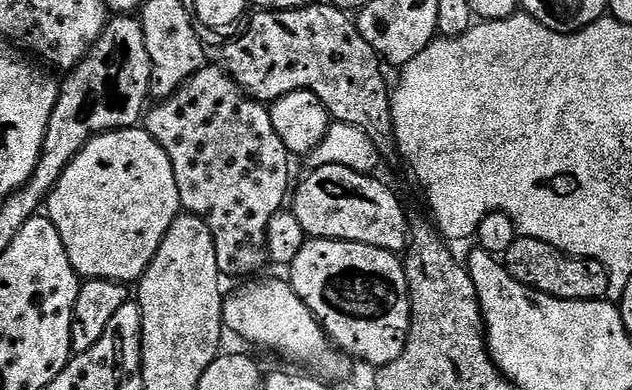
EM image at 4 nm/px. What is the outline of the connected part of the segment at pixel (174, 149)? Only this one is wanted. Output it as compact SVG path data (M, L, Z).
M206 64L204 69L199 70L195 75L191 75L180 85L169 97L164 98L157 106L150 108L143 117L143 127L167 151L167 159L171 159L171 171L175 171L175 183L179 187L179 199L181 200L182 210L186 213L193 213L207 227L211 227L211 239L215 239L215 259L221 272L222 278L241 277L240 279L249 279L254 275L260 274L264 265L270 264L269 259L269 224L271 219L279 212L282 212L284 203L291 193L291 184L289 185L289 161L291 155L287 147L283 147L283 139L279 139L279 131L275 131L275 123L271 123L271 115L268 108L260 101L254 101L244 93L235 83L235 79L226 73L220 64Z

